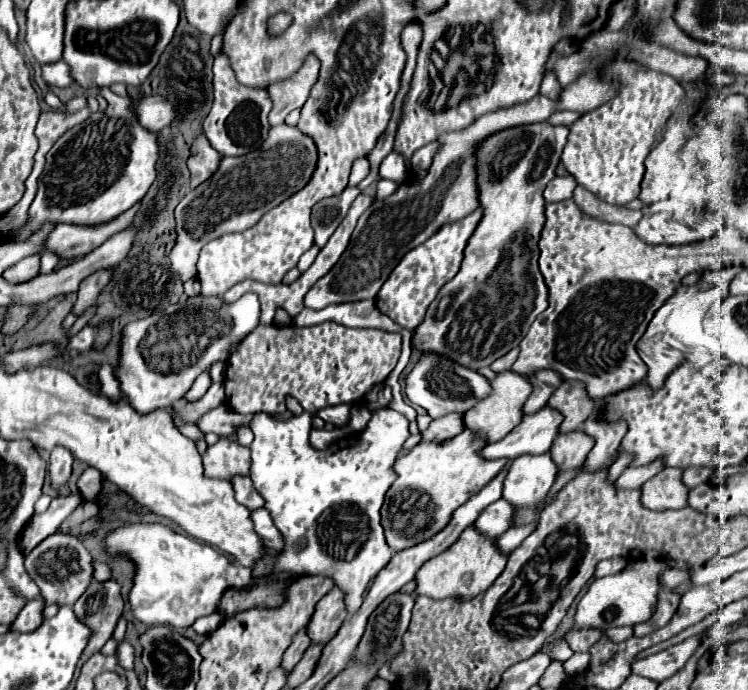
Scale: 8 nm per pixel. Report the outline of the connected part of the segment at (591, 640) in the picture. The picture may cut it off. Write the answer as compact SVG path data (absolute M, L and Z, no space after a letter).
M574 628L568 630L564 638L574 652L586 652L592 644L596 644L602 638L602 632L598 628Z

